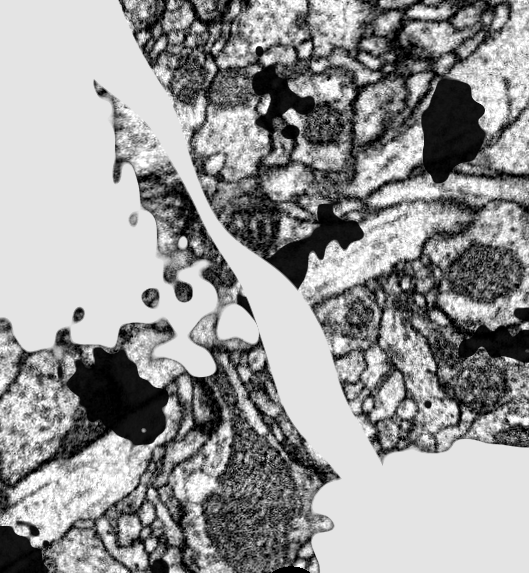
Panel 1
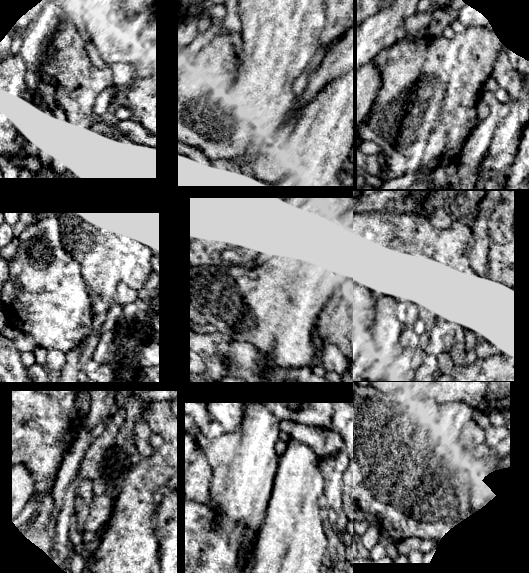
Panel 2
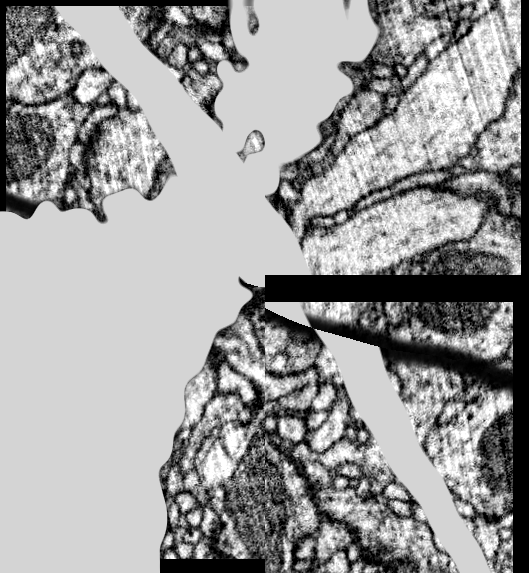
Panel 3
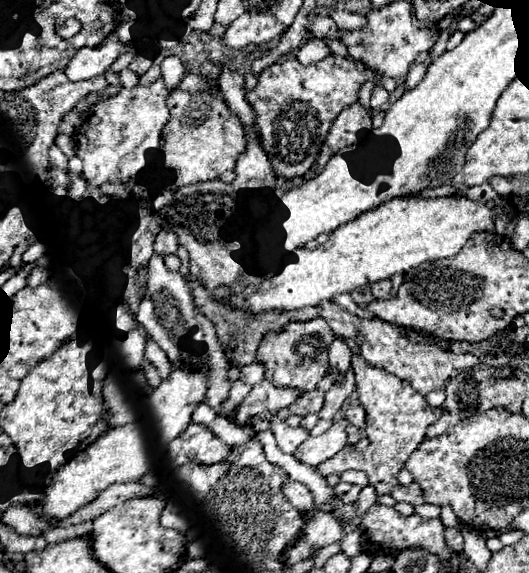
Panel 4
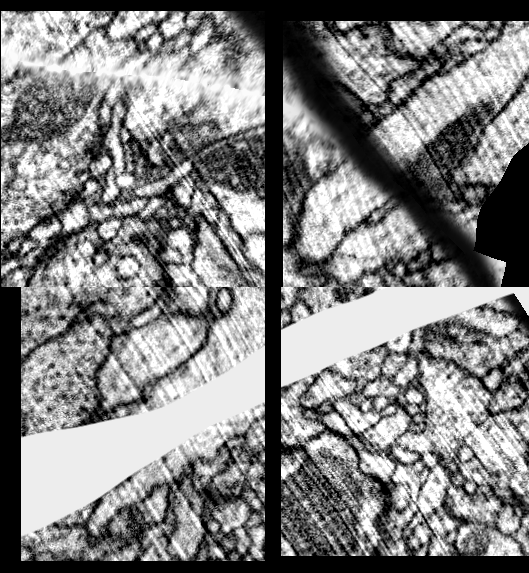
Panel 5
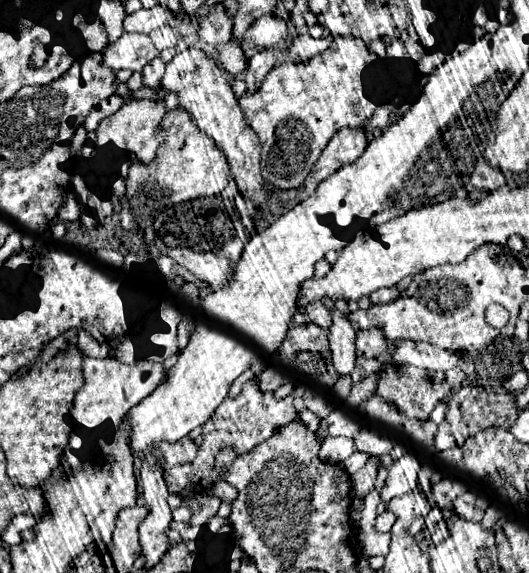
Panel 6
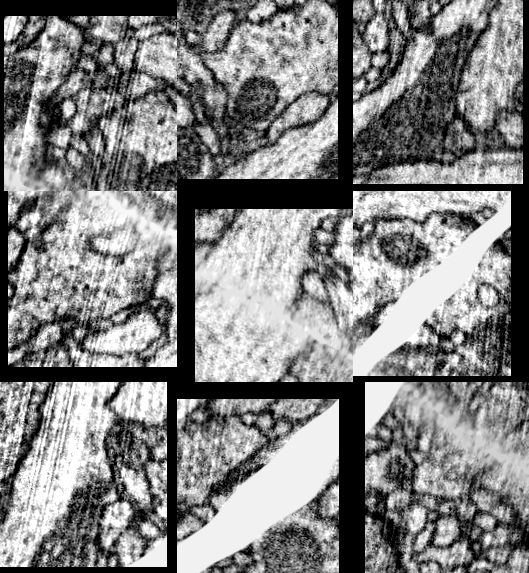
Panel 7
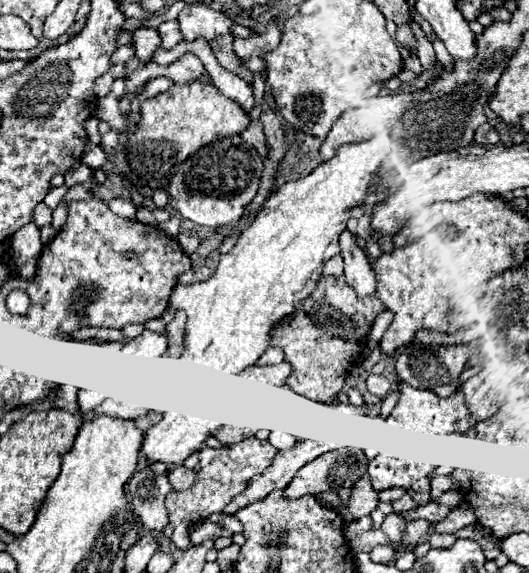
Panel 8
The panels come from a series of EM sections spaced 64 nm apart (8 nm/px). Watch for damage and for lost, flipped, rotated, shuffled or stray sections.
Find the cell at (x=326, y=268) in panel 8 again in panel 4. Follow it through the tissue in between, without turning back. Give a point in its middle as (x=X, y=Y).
(x=427, y=367)

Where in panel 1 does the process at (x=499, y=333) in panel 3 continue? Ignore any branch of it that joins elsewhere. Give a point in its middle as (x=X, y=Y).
(x=494, y=276)

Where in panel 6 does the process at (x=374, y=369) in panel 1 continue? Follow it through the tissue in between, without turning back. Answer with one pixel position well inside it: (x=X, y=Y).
(x=342, y=335)

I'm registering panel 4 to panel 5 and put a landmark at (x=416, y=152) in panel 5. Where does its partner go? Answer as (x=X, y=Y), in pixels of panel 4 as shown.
(x=433, y=134)

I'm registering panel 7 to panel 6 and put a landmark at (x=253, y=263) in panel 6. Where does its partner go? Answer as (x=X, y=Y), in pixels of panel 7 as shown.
(x=251, y=227)

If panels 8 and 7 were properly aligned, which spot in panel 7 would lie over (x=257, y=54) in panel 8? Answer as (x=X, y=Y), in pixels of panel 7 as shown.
(x=200, y=56)

